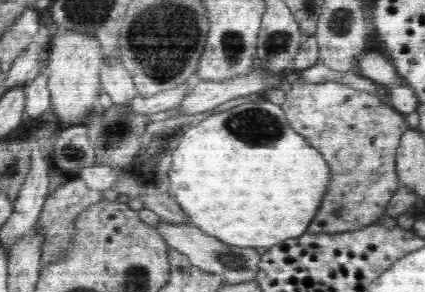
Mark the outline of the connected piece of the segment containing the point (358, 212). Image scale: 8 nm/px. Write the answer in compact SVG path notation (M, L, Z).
M291 82L286 93L286 100L281 107L286 113L290 127L300 134L315 150L326 159L330 167L330 184L322 198L322 204L313 221L308 226L308 234L336 234L358 230L376 223L387 210L392 195L399 186L395 169L396 151L401 144L401 137L409 129L405 115L390 104L382 103L378 94L354 89L351 85L338 82L299 83Z

